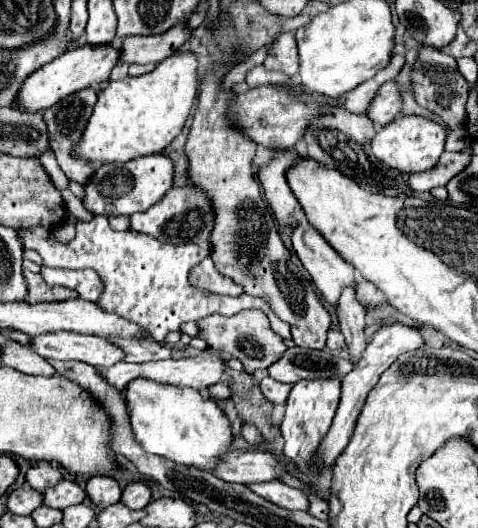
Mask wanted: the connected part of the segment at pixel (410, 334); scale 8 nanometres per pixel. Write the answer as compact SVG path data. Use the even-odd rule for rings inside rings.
M393 323L393 325L383 325L375 335L373 339L369 341L367 349L363 351L363 357L361 361L357 361L355 369L345 375L341 379L343 387L341 387L341 403L339 403L339 409L337 409L337 415L333 419L333 425L327 433L327 437L323 439L323 471L329 471L335 463L335 457L345 449L347 441L351 439L351 431L355 429L355 421L357 421L357 415L361 413L361 407L363 407L363 401L367 399L367 393L369 389L373 389L373 385L379 381L381 373L403 353L407 351L413 351L413 349L419 349L423 345L423 337L421 337L421 331L417 327L407 327L407 325L401 325L401 323Z

